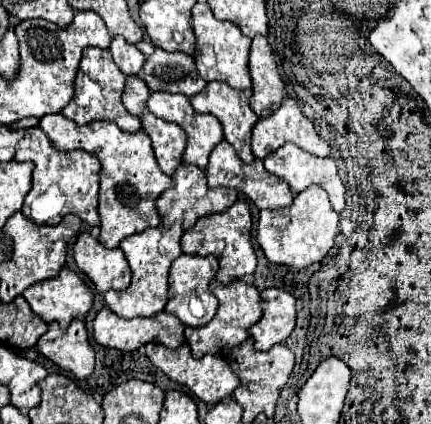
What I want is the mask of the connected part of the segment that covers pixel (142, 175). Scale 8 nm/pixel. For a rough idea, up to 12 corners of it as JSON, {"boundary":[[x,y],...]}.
{"boundary":[[44,115],[58,151],[84,149],[100,169],[100,237],[160,225],[156,197],[172,187],[150,137],[114,121],[76,125]]}

